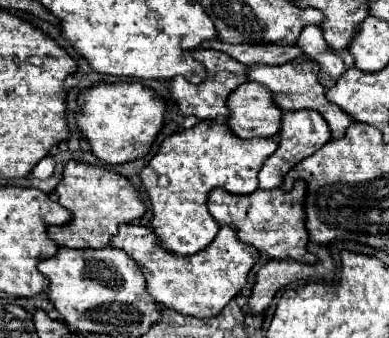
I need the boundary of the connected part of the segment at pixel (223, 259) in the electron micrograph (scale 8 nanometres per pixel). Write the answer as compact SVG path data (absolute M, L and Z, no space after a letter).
M137 223L121 225L117 235L111 237L111 245L123 249L139 265L145 275L147 291L159 305L199 319L217 315L245 287L247 273L259 259L259 253L251 245L241 243L235 229L229 225L221 225L215 239L203 251L187 257L161 249L161 243L153 235L151 227Z

